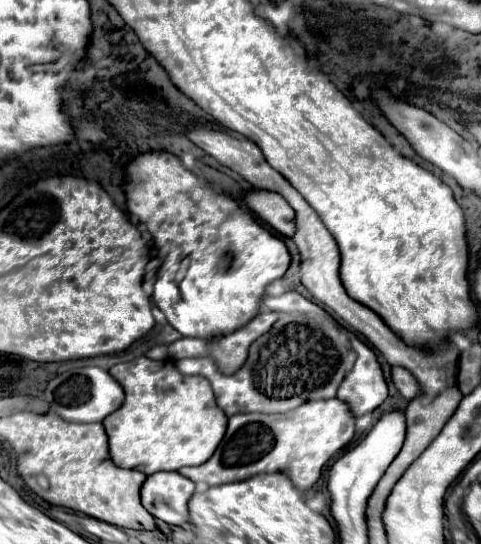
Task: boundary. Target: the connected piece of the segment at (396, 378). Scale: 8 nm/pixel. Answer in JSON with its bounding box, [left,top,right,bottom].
[391,366,419,400]

